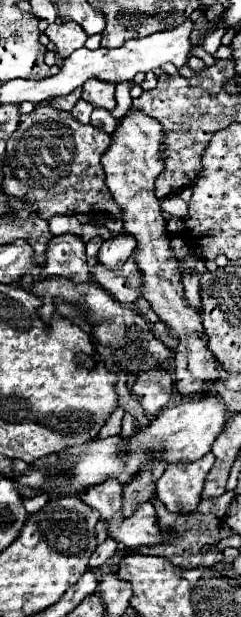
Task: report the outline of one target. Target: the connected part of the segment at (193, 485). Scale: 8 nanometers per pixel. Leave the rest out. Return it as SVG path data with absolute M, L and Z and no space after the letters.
M208 453L198 461L170 463L166 473L156 481L156 497L174 513L190 513L200 501L214 459L214 453Z

